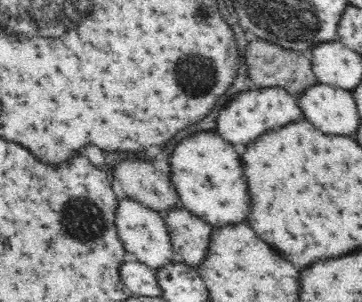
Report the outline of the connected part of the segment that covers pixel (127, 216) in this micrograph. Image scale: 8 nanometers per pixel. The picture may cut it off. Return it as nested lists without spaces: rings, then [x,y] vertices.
[[[128,197],[119,201],[119,207],[117,207],[117,233],[127,249],[128,257],[148,267],[159,269],[167,263],[183,262],[181,255],[173,252],[171,248],[163,213],[137,203],[135,200],[130,200]]]

